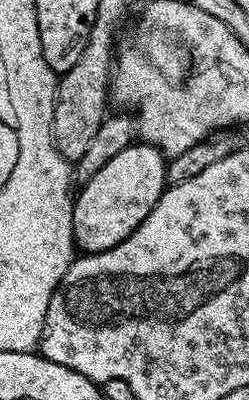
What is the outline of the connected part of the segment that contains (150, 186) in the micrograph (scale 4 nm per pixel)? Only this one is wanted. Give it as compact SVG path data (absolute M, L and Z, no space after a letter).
M133 142L122 154L114 154L90 182L86 182L75 193L72 202L72 239L76 242L76 247L81 253L105 252L118 242L122 242L140 223L154 210L158 198L164 193L166 181L164 179L164 169L166 167L166 157L152 144L143 142Z

